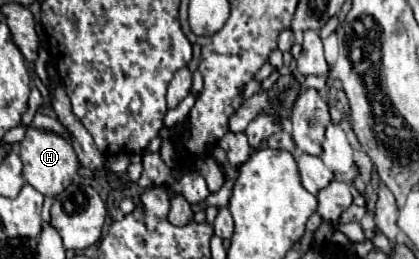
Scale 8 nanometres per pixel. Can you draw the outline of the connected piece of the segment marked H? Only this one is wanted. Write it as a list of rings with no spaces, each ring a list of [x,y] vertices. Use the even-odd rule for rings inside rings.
[[[28,129],[26,137],[20,141],[20,159],[24,163],[24,179],[28,185],[32,185],[34,189],[38,189],[44,197],[56,197],[60,195],[60,191],[64,191],[70,181],[78,175],[78,167],[80,161],[72,149],[72,145],[54,135],[54,133],[46,133],[46,131],[38,131],[38,129]]]

